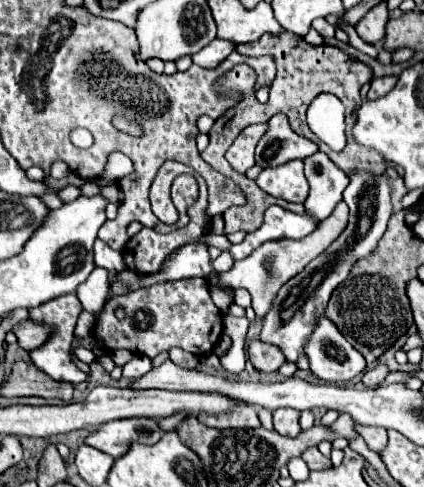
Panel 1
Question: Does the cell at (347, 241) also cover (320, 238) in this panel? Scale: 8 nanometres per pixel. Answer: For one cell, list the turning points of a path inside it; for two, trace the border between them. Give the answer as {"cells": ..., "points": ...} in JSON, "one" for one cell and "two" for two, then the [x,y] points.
{"cells":"two","points":[[300,272],[314,258],[321,256],[322,252],[325,252],[330,247],[330,244],[333,244],[346,229],[349,222],[349,208],[343,201]]}

